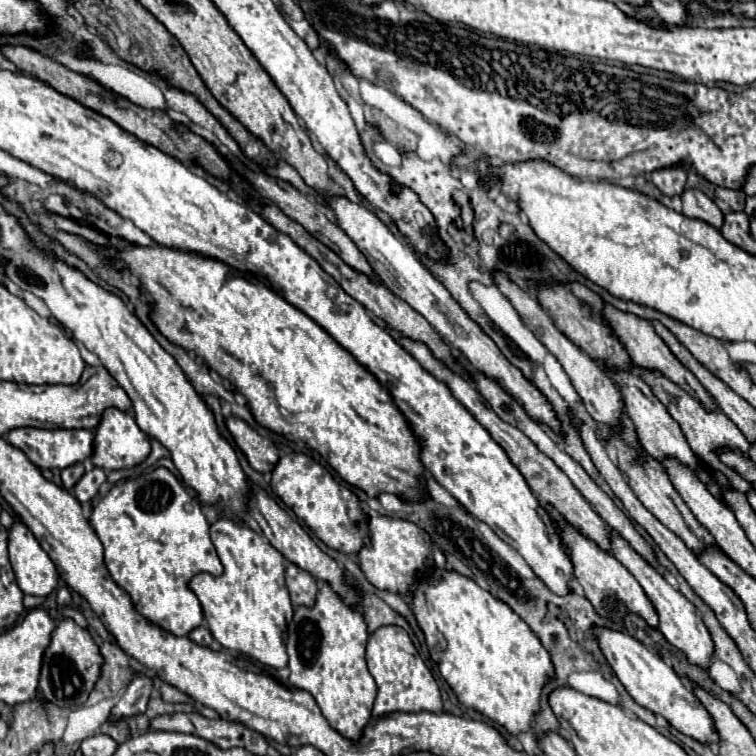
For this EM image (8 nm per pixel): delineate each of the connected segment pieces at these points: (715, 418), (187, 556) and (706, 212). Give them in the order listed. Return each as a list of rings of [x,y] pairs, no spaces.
[[[631,366],[629,372],[633,372],[633,374],[639,376],[645,384],[649,384],[649,388],[651,388],[653,394],[655,394],[655,398],[657,398],[657,400],[669,410],[669,414],[679,422],[681,432],[685,434],[685,440],[687,440],[687,444],[691,446],[693,452],[697,452],[697,454],[699,454],[709,466],[713,466],[715,470],[721,470],[721,472],[729,478],[729,482],[733,484],[733,488],[737,488],[737,490],[741,490],[741,492],[751,490],[751,484],[749,484],[743,476],[739,476],[735,470],[727,468],[727,466],[717,458],[717,454],[715,454],[715,450],[721,448],[721,446],[729,446],[729,448],[737,448],[737,450],[749,450],[747,438],[741,434],[741,430],[737,430],[737,426],[733,426],[733,422],[731,422],[725,414],[721,414],[721,410],[705,410],[705,406],[701,406],[701,402],[697,402],[693,396],[689,396],[685,390],[681,390],[681,388],[679,388],[675,382],[671,382],[669,378],[665,378],[659,370],[649,370],[649,368],[641,368],[641,366]]]
[[[155,468],[153,472],[143,474],[135,480],[115,484],[95,504],[89,524],[97,532],[105,548],[105,566],[113,582],[129,594],[135,610],[145,620],[159,626],[161,630],[171,632],[173,636],[187,636],[193,628],[201,624],[201,604],[197,596],[187,588],[187,582],[199,572],[219,576],[223,572],[223,566],[209,538],[209,522],[205,520],[199,502],[187,492],[183,482],[177,480],[175,474],[171,474],[167,468]]]
[[[685,188],[685,192],[681,194],[681,200],[683,200],[683,214],[685,216],[705,220],[707,224],[715,226],[717,230],[723,226],[723,214],[721,214],[721,210],[703,192],[693,190],[693,188]]]

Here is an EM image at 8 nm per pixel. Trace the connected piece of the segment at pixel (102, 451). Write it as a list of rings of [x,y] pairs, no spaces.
[[[117,408],[105,410],[105,414],[101,416],[101,422],[97,424],[93,434],[95,434],[93,454],[89,460],[93,462],[93,466],[105,468],[105,470],[119,470],[119,468],[127,468],[127,466],[135,466],[135,464],[143,462],[147,458],[147,454],[151,452],[149,436],[137,426],[137,422],[131,414],[117,410]]]

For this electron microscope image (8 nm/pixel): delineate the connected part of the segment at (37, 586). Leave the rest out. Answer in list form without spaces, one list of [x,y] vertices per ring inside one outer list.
[[[13,522],[7,538],[9,562],[23,594],[49,596],[57,588],[57,568],[23,522]]]

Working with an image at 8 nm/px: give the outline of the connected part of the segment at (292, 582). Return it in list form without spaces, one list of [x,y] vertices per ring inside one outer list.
[[[289,564],[285,580],[293,606],[313,606],[317,596],[317,582],[307,570],[301,570],[297,564]]]

